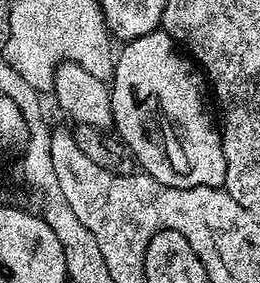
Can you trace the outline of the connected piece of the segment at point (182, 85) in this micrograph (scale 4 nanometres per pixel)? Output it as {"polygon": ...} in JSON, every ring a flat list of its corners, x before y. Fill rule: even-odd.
{"polygon":[[160,27,148,35,140,35,140,39,125,42,121,48,117,50,114,76,109,82,113,128,118,129,117,136,130,148,141,172,168,187,223,188,226,183,226,164,222,131,212,112,212,105,208,100,208,85,199,66]]}

